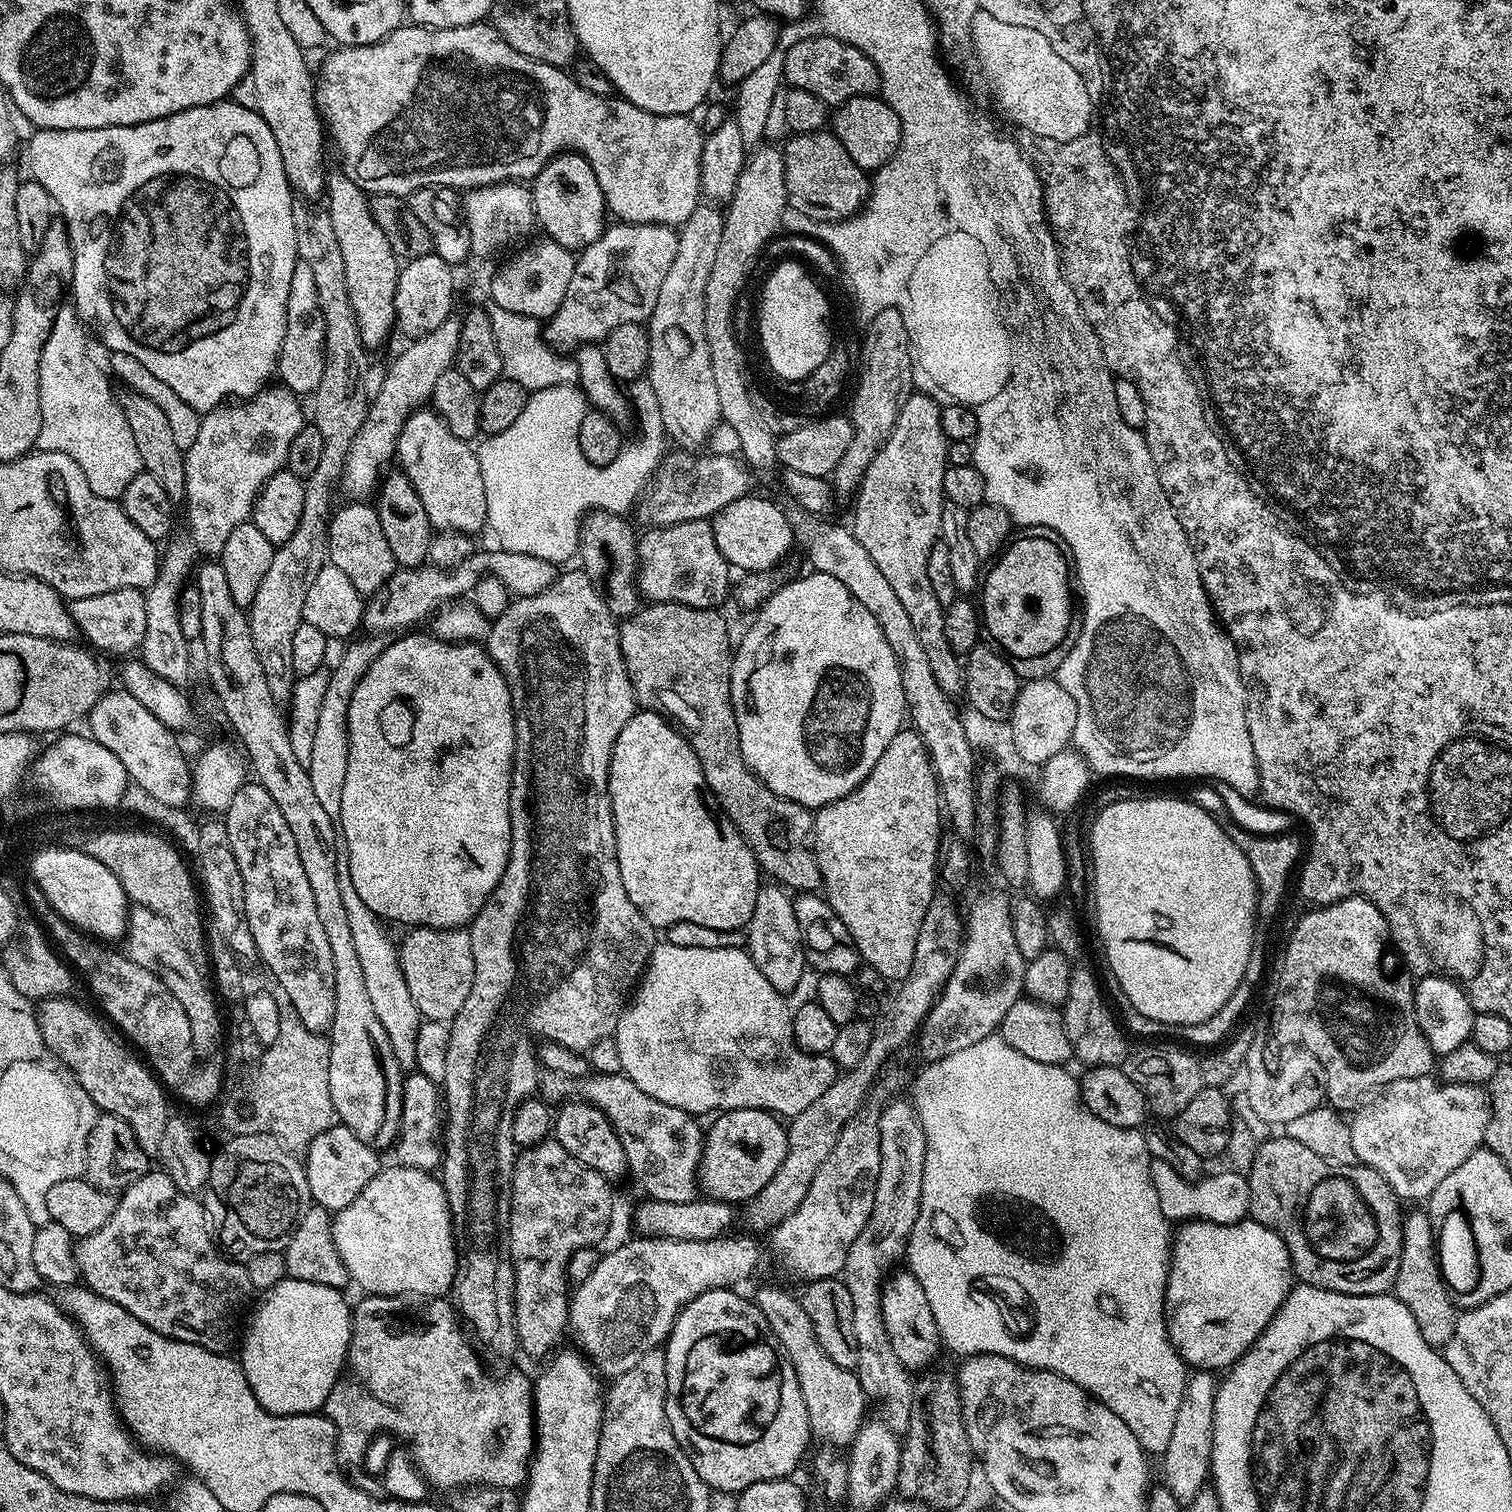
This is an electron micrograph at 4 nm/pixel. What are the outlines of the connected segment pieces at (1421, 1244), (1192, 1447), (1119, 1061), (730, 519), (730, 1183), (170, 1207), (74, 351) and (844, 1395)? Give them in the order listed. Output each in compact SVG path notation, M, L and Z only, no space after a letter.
M1408 1212L1404 1217L1402 1230L1402 1258L1398 1266L1394 1285L1396 1299L1414 1314L1414 1322L1418 1322L1418 1330L1422 1330L1422 1338L1431 1348L1440 1350L1454 1335L1454 1326L1458 1315L1451 1291L1444 1282L1442 1264L1436 1261L1436 1232L1432 1229L1432 1220L1424 1212Z
M1196 1370L1189 1375L1188 1385L1182 1394L1182 1402L1178 1402L1178 1414L1174 1416L1174 1430L1170 1432L1170 1442L1162 1454L1164 1460L1163 1487L1174 1494L1174 1498L1181 1502L1189 1502L1205 1487L1212 1467L1212 1403L1216 1401L1218 1380L1211 1372Z
M1077 967L1070 978L1070 990L1062 1005L1064 1029L1070 1038L1072 1055L1084 1066L1093 1068L1115 1068L1123 1065L1130 1055L1128 1040L1120 1029L1114 1013L1104 1001L1104 992L1096 981L1096 976L1088 968Z
M749 494L730 502L710 520L714 530L714 542L722 550L722 558L741 573L772 572L775 564L794 547L792 527L784 508L764 496Z
M730 1108L713 1120L716 1121L707 1125L703 1133L698 1188L705 1197L740 1206L756 1197L782 1166L788 1149L788 1130L779 1115L763 1108Z
M162 1170L145 1172L142 1178L138 1178L130 1187L119 1193L114 1214L110 1214L110 1222L106 1222L106 1226L102 1226L102 1230L94 1230L94 1234L81 1236L75 1241L76 1271L79 1279L90 1291L118 1306L122 1306L122 1310L134 1314L134 1318L138 1318L138 1322L146 1322L146 1326L150 1326L150 1330L158 1330L158 1334L162 1334L166 1338L174 1338L178 1342L194 1342L194 1346L202 1346L211 1352L227 1353L228 1347L232 1343L234 1343L233 1345L237 1343L238 1332L236 1336L236 1327L239 1326L240 1319L244 1316L244 1307L248 1304L248 1295L253 1295L254 1290L250 1286L247 1267L243 1263L229 1258L218 1247L217 1241L214 1239L213 1229L212 1232L208 1229L208 1220L204 1217L204 1208L196 1199L195 1195L178 1190L178 1186L174 1186L172 1179Z
M62 302L56 308L54 325L39 362L42 424L36 445L41 452L69 455L82 467L87 484L99 497L116 500L143 468L134 434L127 425L115 391L112 392L111 379L92 358L88 340L88 331L75 305Z
M760 1288L754 1295L754 1302L762 1310L774 1338L778 1338L784 1355L794 1366L794 1374L806 1402L808 1425L812 1427L813 1437L817 1441L825 1440L828 1446L851 1445L866 1419L866 1397L855 1371L838 1366L838 1362L834 1362L834 1358L822 1350L816 1341L810 1314L806 1314L799 1295L791 1296L784 1288Z

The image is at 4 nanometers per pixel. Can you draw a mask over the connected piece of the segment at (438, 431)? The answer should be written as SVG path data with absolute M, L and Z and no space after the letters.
M434 410L412 411L402 426L402 434L398 434L395 459L400 460L399 471L410 478L433 529L476 534L488 523L480 458L472 447L458 434L450 434L450 426Z

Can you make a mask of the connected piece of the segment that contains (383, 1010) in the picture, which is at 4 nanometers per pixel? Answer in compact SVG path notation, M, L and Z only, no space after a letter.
M342 883L342 902L346 904L346 914L350 920L350 935L354 938L354 951L358 954L358 963L362 966L362 975L366 978L366 991L370 994L370 1002L374 1006L374 1014L378 1014L378 1022L382 1022L382 1030L386 1030L386 1038L390 1040L390 1050L394 1050L394 1058L401 1070L412 1070L417 1067L416 1055L420 1052L420 1011L414 1006L410 992L406 990L406 980L400 973L400 957L397 945L384 936L385 925L380 917L374 915L358 898L351 883Z

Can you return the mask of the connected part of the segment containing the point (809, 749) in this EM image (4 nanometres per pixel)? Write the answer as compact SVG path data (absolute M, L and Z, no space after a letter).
M809 571L809 576L800 576L789 584L781 583L776 593L765 600L755 613L756 621L748 628L744 637L739 637L732 658L732 673L730 674L730 694L734 714L738 722L738 738L742 746L742 758L757 780L761 780L774 794L783 800L798 802L809 810L819 810L825 804L833 804L850 794L874 770L878 758L882 758L886 746L890 746L890 738L898 734L906 724L906 705L902 690L902 674L898 670L898 662L894 658L894 650L890 650L890 642L882 635L882 626L878 626L878 618L838 582L838 578L830 578L825 572Z

